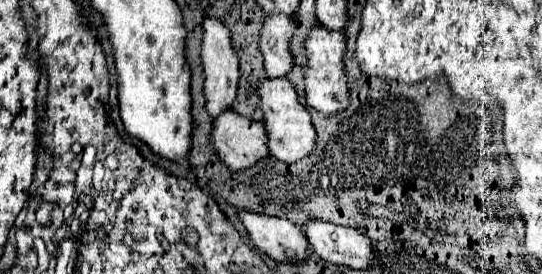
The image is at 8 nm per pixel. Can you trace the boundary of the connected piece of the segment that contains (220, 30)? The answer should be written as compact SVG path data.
M204 17L202 21L202 53L200 53L200 67L204 77L204 99L206 99L206 111L214 117L220 115L224 109L230 109L230 103L236 99L236 87L238 87L238 57L232 49L230 33L228 29L214 17Z

